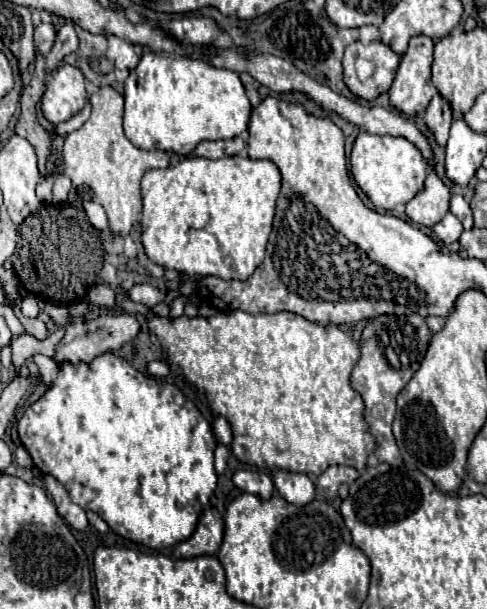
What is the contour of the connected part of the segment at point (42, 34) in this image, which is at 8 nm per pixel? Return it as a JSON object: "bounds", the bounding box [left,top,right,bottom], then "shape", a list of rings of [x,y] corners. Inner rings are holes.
{"bounds":[34,23,56,55],"shape":[[[40,23],[34,31],[34,45],[36,45],[36,51],[42,53],[42,55],[48,55],[52,45],[54,45],[54,39],[56,39],[56,27],[52,23]]]}

